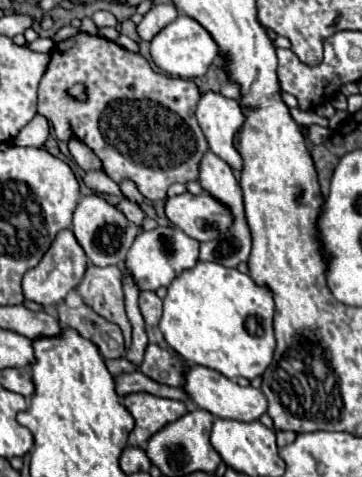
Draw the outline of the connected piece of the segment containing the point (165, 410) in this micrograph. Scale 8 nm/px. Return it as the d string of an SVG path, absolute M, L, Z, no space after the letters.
M148 393L126 395L124 407L132 413L136 423L128 437L128 443L132 447L144 447L154 433L158 433L162 427L166 427L168 423L174 423L176 419L188 413L182 401L164 399Z

